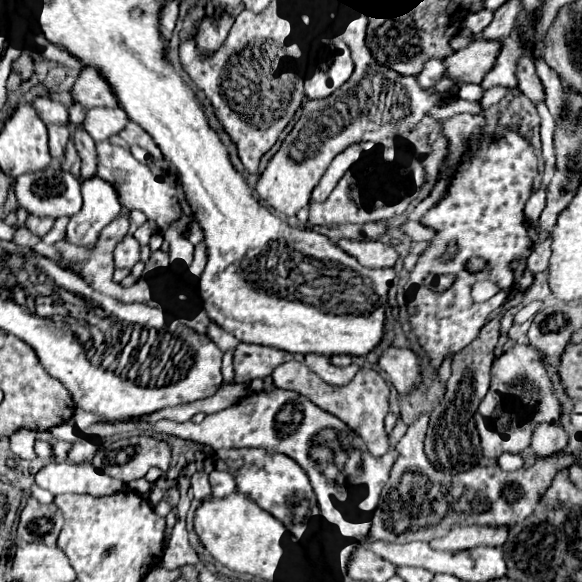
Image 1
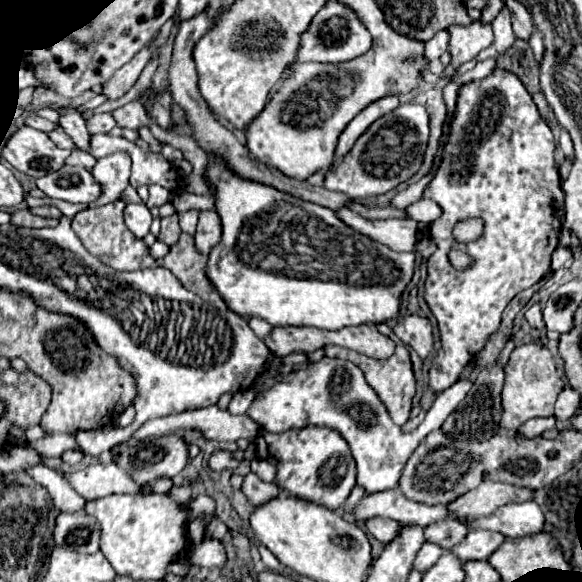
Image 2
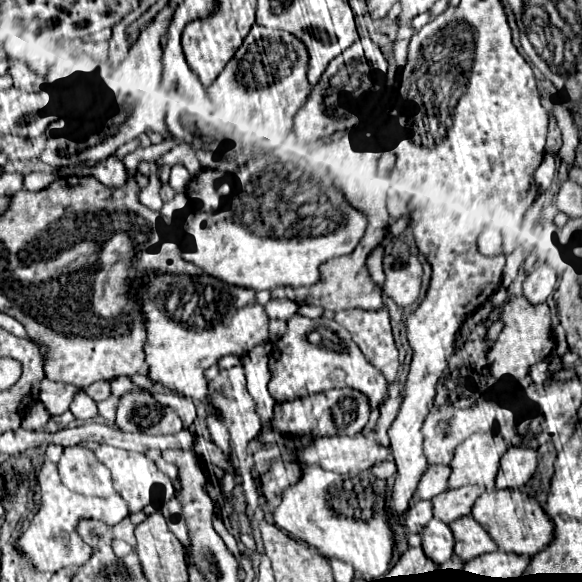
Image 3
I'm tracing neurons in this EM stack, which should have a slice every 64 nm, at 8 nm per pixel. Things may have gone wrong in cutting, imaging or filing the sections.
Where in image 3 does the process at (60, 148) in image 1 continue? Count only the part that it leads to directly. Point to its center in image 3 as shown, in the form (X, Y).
(22, 77)

